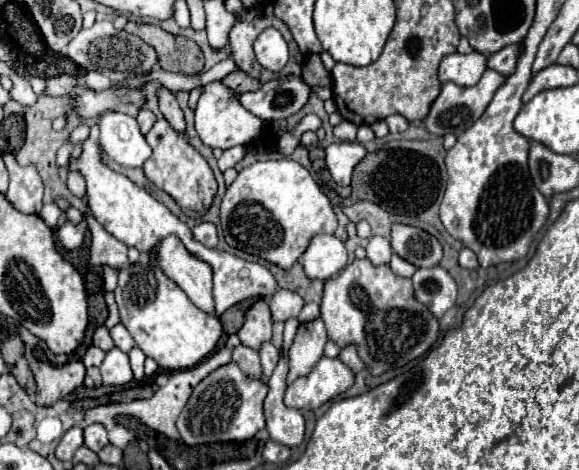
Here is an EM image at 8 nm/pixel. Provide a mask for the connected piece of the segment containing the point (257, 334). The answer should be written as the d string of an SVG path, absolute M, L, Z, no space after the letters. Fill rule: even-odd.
M259 299L247 309L245 323L237 335L241 343L245 343L247 347L259 349L263 341L271 339L271 325L273 325L273 317L271 317L269 303L265 299Z

